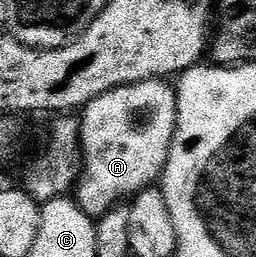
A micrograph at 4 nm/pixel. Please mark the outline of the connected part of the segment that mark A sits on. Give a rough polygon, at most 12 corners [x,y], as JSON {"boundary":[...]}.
{"boundary":[[164,78],[85,104],[75,198],[100,217],[160,180],[177,128]]}

